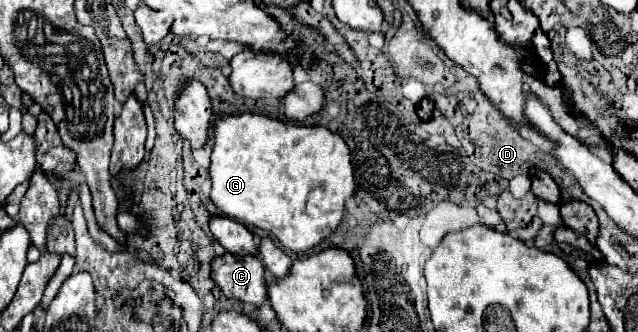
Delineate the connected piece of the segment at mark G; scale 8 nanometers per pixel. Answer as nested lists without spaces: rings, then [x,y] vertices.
[[[252,113],[216,121],[210,177],[210,199],[232,217],[214,217],[210,231],[234,255],[258,253],[252,231],[242,223],[270,231],[290,251],[310,251],[340,227],[346,199],[356,195],[350,151],[340,135],[326,127],[304,127]]]

